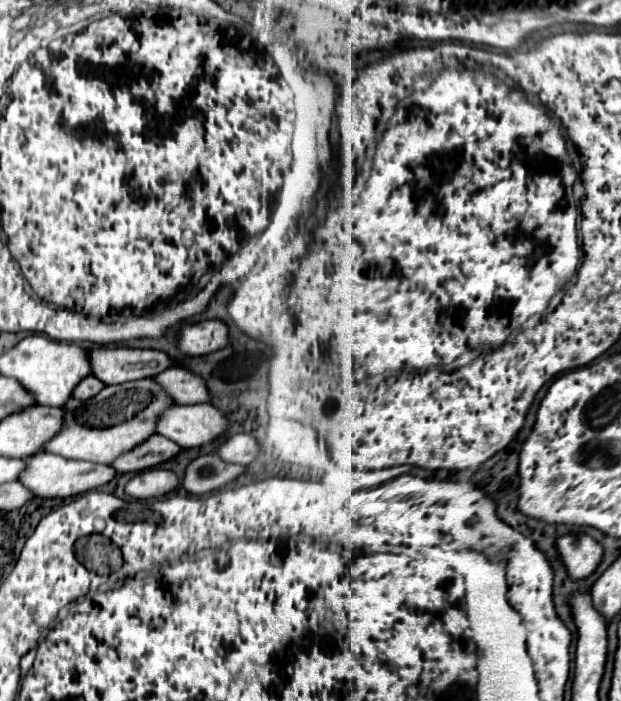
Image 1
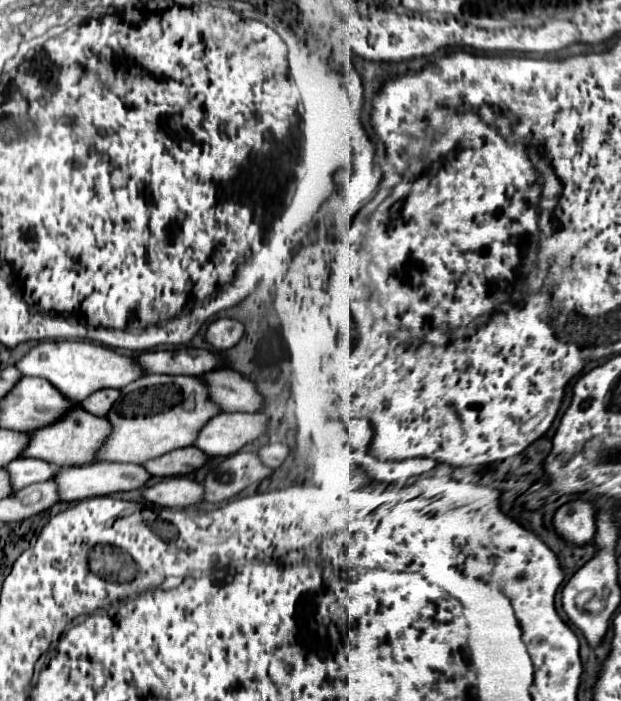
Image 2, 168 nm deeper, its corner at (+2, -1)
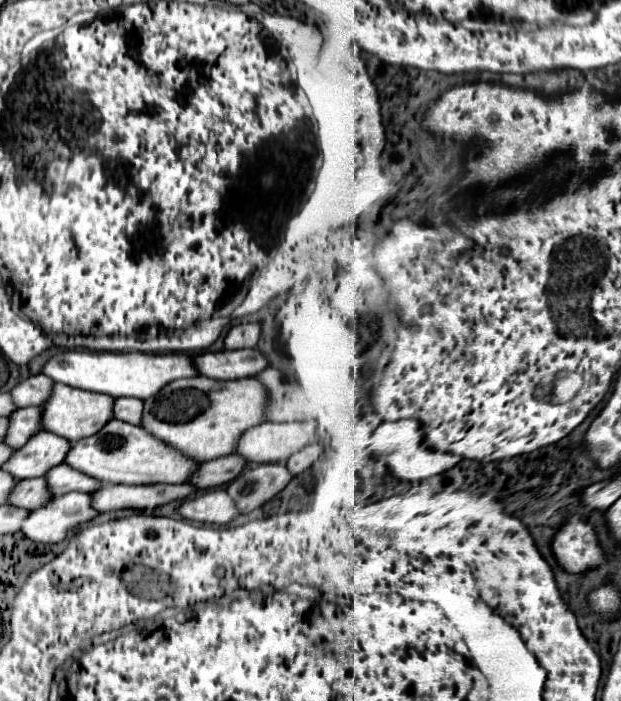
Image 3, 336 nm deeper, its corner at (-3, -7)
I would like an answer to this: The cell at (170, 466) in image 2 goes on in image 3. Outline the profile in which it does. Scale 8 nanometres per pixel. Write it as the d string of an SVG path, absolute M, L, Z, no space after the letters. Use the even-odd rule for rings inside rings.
M236 454L220 456L208 462L200 462L198 472L188 478L188 484L196 488L212 488L212 486L222 486L228 480L234 480L236 474L246 466L244 460L240 460Z

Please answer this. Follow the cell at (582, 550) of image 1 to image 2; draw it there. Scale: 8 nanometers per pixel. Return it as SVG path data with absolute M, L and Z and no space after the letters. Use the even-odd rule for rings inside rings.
M571 500L563 504L553 518L557 532L569 542L583 546L595 536L595 510L589 500Z

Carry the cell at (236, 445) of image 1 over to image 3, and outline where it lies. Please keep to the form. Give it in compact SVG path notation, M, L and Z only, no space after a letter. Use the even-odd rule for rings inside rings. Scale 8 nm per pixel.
M310 444L310 446L302 448L300 452L292 454L292 456L286 460L286 468L288 468L288 472L290 472L292 476L304 472L306 468L312 466L312 462L318 458L318 454L320 454L320 446L318 446L318 444Z

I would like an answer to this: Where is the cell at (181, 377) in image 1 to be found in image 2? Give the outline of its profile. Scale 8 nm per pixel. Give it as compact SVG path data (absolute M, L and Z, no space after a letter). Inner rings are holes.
M215 370L201 376L211 384L213 398L223 406L225 412L259 412L265 404L263 396L255 390L255 382L247 382L235 370Z

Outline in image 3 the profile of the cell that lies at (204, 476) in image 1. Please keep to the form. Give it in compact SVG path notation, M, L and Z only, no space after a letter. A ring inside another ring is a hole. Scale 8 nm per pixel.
M256 464L228 482L226 492L234 500L238 512L252 512L284 490L290 480L292 476L284 464Z

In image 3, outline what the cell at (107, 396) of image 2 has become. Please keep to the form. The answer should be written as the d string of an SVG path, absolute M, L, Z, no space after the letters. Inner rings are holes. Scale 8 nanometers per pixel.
M116 398L112 412L114 412L116 420L124 420L128 424L140 424L142 400L138 400L138 398Z

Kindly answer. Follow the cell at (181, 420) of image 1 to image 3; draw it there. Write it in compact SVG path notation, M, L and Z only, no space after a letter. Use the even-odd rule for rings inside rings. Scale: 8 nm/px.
M264 422L248 428L236 442L234 454L250 464L284 462L292 452L310 444L316 436L312 422Z

